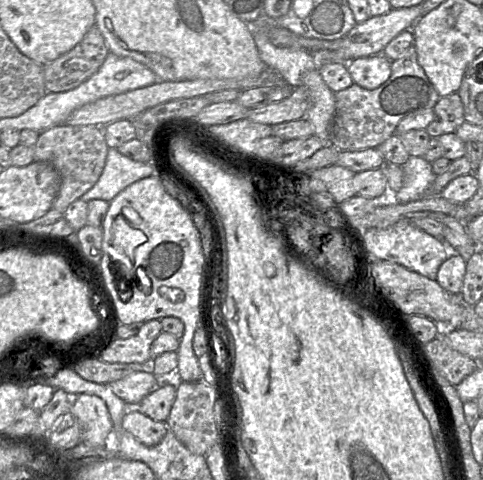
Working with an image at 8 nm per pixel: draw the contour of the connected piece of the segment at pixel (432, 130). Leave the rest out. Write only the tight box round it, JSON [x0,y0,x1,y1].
[425,93,464,138]

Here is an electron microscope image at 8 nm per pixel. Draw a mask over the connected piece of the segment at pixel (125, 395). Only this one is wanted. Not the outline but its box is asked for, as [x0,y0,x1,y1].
[108,371,156,403]

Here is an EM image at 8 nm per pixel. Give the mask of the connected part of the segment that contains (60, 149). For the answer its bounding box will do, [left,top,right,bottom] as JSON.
[34,124,109,212]

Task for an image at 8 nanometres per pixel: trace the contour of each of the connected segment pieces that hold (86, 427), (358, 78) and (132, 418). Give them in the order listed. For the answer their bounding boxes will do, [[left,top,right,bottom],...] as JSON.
[[69,394,113,447],[347,54,391,90],[121,411,168,446]]

